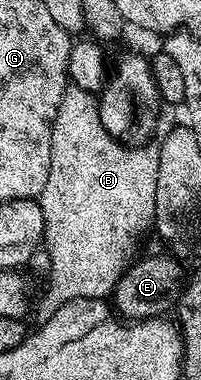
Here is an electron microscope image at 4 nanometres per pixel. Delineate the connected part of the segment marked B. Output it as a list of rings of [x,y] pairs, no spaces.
[[[73,85],[67,86],[64,97],[60,101],[60,109],[56,115],[54,129],[52,131],[52,153],[50,154],[50,172],[48,173],[48,185],[44,185],[40,196],[42,212],[45,221],[45,237],[43,239],[44,251],[47,251],[50,259],[50,283],[40,298],[36,307],[36,323],[44,324],[56,313],[61,306],[74,300],[105,299],[107,300],[119,283],[126,270],[135,260],[136,254],[131,248],[138,235],[144,232],[147,227],[153,224],[155,205],[156,205],[156,173],[160,169],[160,157],[158,156],[158,147],[154,145],[143,145],[140,147],[128,147],[124,143],[112,138],[108,129],[104,129],[101,121],[101,115],[98,112],[98,99],[93,94]]]

